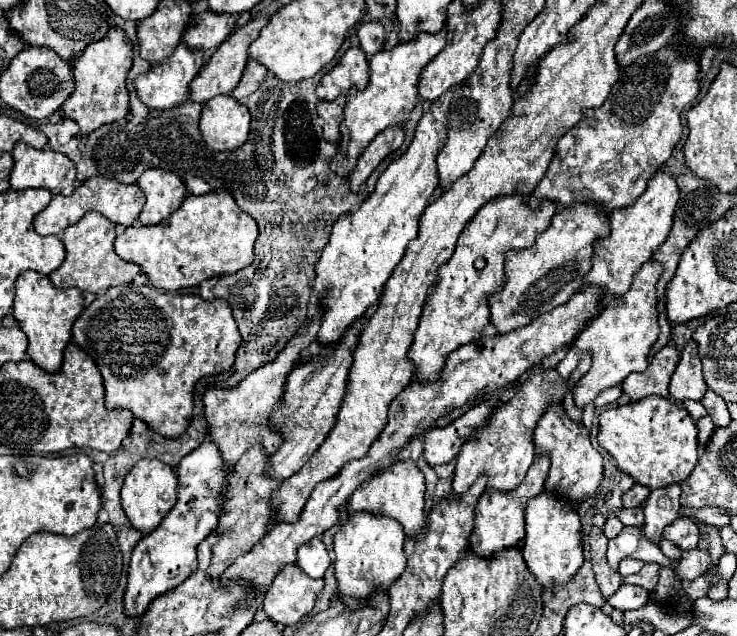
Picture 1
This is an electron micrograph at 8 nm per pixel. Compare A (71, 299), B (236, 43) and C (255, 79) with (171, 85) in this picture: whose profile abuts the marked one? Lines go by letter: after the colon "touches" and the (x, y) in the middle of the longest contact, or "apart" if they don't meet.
A: apart
B: touches (194, 78)
C: apart

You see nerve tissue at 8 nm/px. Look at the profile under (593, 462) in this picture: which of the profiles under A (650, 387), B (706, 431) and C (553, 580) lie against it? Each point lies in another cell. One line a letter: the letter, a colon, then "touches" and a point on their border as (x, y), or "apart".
A: apart
B: apart
C: touches (555, 493)

